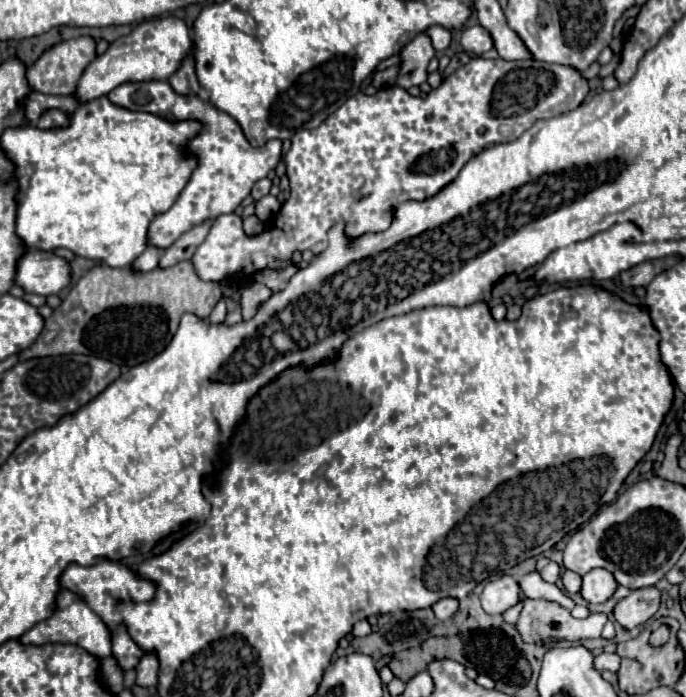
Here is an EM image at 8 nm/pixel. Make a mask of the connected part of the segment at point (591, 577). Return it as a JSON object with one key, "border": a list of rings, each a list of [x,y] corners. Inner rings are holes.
{"border":[[[591,569],[587,575],[583,575],[581,595],[589,603],[605,603],[615,589],[617,581],[613,581],[613,575],[607,569]]]}

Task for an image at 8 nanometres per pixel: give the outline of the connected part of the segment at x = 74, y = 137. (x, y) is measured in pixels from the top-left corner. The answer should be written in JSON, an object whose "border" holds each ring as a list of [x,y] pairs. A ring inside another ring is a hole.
{"border":[[[107,97],[79,105],[65,129],[41,131],[33,125],[7,129],[1,135],[1,149],[17,167],[17,235],[27,249],[65,247],[111,267],[129,267],[147,249],[149,225],[155,215],[171,209],[197,167],[197,157],[187,145],[201,131],[203,125],[197,119],[167,121],[153,113],[117,107]]]}

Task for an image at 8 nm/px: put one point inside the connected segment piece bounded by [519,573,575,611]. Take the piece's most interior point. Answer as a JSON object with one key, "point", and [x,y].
{"point":[533,585]}

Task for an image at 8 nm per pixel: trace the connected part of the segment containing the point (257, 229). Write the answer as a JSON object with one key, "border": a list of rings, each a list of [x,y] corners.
{"border":[[[249,216],[243,219],[243,229],[249,236],[257,235],[264,229],[264,224],[255,216]]]}

